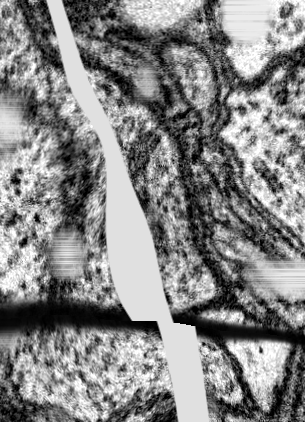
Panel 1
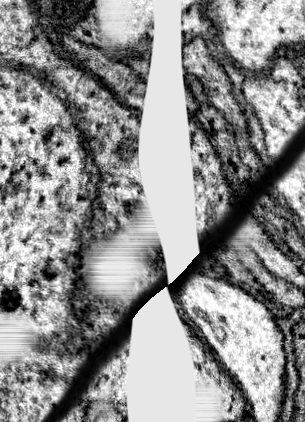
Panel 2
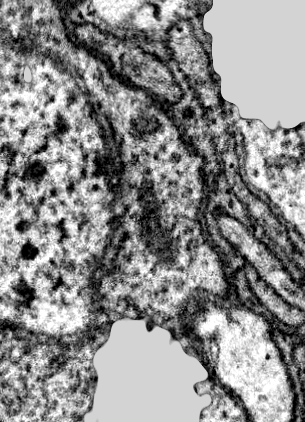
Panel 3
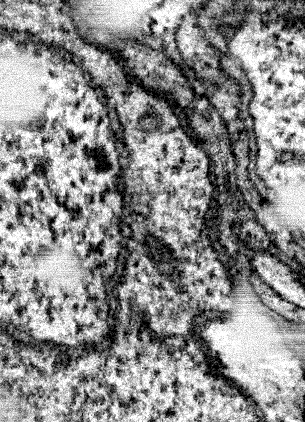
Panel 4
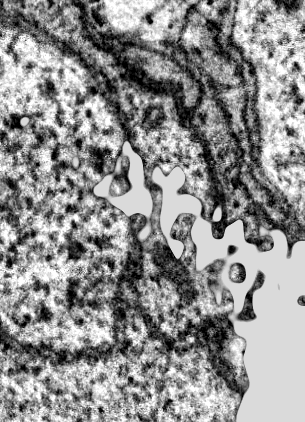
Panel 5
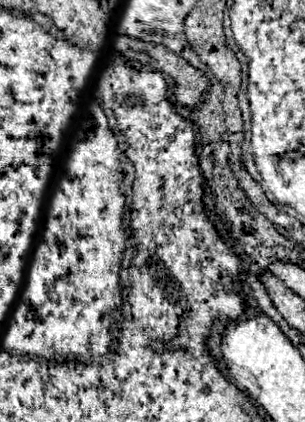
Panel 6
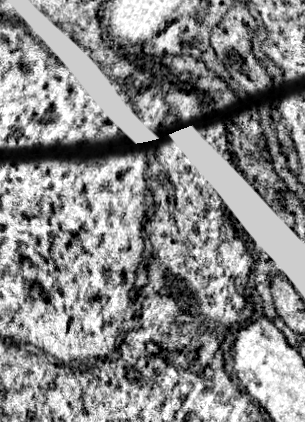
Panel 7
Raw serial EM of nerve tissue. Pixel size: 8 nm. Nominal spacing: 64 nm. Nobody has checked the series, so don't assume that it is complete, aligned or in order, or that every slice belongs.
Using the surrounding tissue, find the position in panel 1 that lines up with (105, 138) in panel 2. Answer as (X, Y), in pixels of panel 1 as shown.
(124, 132)

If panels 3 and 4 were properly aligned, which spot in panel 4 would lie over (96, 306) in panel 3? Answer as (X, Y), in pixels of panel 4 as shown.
(101, 309)

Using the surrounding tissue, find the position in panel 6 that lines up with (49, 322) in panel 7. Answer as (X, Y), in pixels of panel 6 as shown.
(42, 335)

